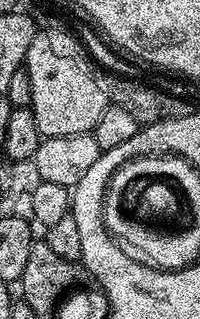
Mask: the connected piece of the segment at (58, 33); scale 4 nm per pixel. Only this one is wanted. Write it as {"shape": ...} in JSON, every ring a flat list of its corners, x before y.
{"shape":[[37,28,24,56,24,70,30,75,30,106,41,138,91,133,109,107,107,84,96,74,98,65,83,42,67,28]]}

